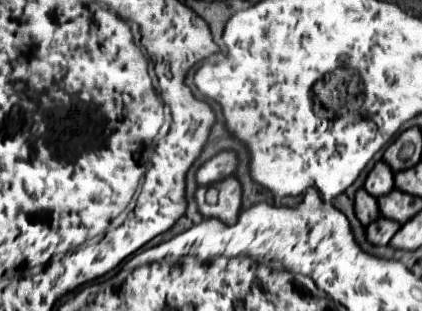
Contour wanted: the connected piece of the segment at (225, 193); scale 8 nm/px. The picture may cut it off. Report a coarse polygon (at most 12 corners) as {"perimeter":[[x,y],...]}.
{"perimeter":[[227,177],[213,187],[215,205],[205,201],[209,187],[195,191],[197,211],[205,219],[225,225],[237,221],[241,185]]}

